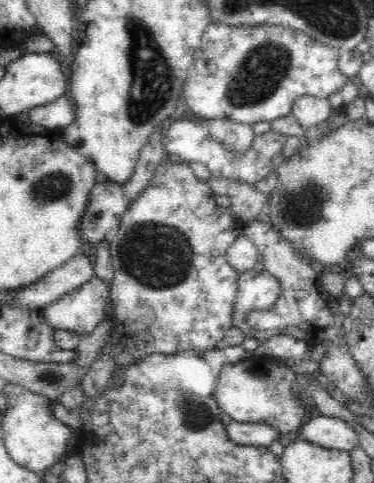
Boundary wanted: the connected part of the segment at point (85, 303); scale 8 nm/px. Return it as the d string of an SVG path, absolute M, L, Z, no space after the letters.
M97 277L89 282L82 284L59 297L59 300L41 308L43 318L54 331L68 331L79 336L91 334L94 328L97 328L100 320L107 316L105 306L109 303L109 287L101 283Z

